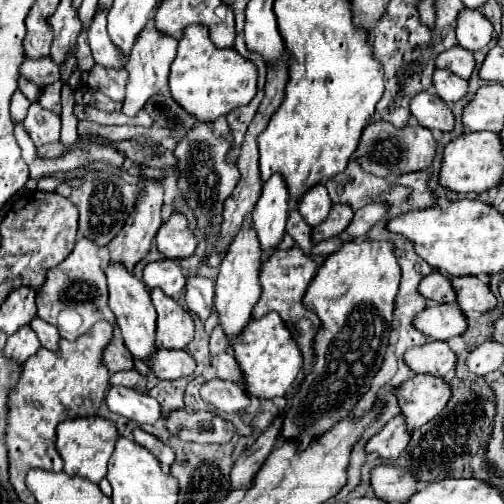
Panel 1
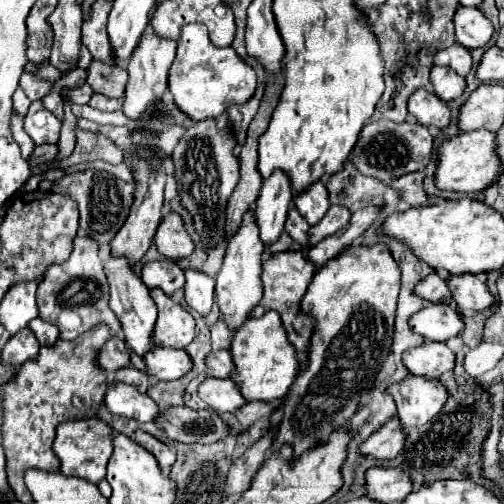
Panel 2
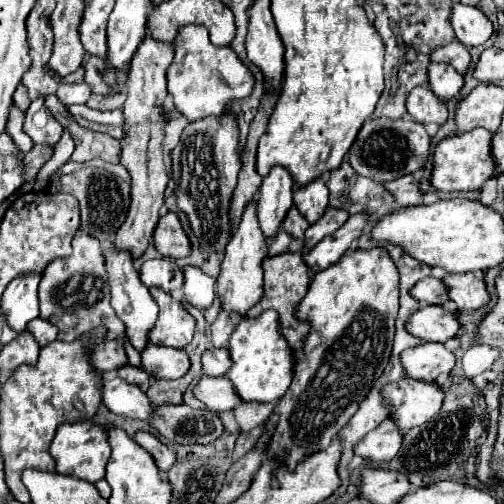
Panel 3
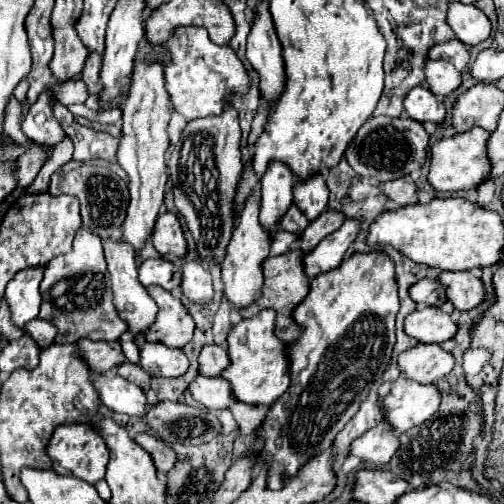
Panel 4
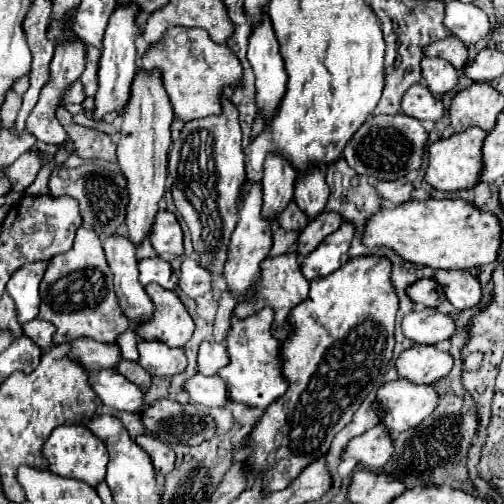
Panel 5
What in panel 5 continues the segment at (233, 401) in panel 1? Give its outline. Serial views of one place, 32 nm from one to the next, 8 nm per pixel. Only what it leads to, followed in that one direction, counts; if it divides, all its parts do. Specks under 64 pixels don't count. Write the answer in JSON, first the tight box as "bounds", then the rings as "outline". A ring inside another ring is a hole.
{"bounds":[186,374,228,408],"outline":[[[196,374],[186,382],[186,392],[190,398],[206,408],[222,408],[228,406],[228,384],[220,376],[202,376]]]}

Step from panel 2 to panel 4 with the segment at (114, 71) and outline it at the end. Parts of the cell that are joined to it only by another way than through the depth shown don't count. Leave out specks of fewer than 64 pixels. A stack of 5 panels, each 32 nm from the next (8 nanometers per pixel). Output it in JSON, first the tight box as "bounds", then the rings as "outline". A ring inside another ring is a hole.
{"bounds":[84,52,102,94],"outline":[[[92,52],[88,58],[86,58],[86,66],[84,66],[84,82],[90,90],[90,94],[100,94],[100,60],[102,56]]]}

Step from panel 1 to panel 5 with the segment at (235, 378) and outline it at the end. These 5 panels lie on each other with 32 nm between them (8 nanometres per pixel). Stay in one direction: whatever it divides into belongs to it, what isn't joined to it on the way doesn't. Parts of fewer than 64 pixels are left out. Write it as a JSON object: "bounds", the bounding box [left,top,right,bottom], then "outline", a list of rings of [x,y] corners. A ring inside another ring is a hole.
{"bounds":[198,342,228,376],"outline":[[[202,342],[200,344],[200,350],[198,350],[198,370],[200,370],[200,374],[214,376],[226,364],[228,364],[226,346],[216,344],[216,342]]]}

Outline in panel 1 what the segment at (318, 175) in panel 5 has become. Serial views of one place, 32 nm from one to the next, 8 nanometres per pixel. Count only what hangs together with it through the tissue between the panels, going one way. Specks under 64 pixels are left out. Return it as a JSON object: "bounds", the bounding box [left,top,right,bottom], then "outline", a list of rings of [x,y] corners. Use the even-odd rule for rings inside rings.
{"bounds":[298,184,332,228],"outline":[[[316,184],[300,202],[298,202],[298,212],[302,218],[314,228],[326,220],[328,212],[332,208],[332,200],[324,188],[324,184]]]}

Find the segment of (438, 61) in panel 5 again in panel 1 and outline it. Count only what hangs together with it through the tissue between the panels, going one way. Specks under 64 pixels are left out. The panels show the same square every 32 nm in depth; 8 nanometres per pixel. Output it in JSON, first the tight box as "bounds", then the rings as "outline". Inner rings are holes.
{"bounds":[432,68,468,104],"outline":[[[436,68],[432,82],[434,82],[436,94],[438,94],[444,102],[448,102],[448,104],[458,102],[458,100],[464,98],[466,92],[468,92],[468,82],[462,80],[460,76],[452,74],[450,70],[438,70],[438,68]]]}

